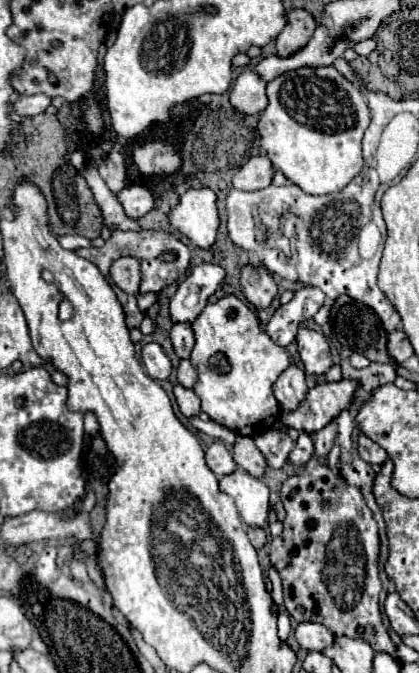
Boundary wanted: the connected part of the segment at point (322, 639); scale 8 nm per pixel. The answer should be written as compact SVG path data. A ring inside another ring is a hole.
M300 623L296 629L296 641L308 651L324 651L334 643L334 635L318 623Z

